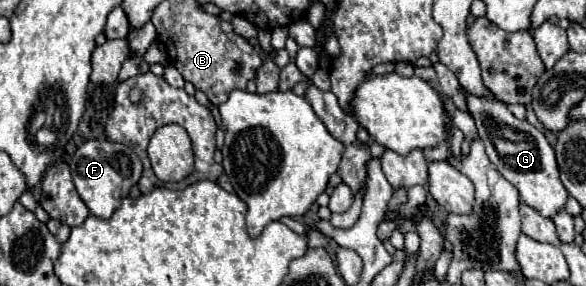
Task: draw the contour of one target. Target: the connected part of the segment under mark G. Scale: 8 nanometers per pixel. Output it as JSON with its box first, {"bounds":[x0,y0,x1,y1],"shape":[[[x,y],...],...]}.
{"bounds":[467,93,569,217],"shape":[[[467,93],[467,105],[475,119],[477,131],[481,141],[485,143],[487,155],[491,163],[497,167],[497,171],[517,187],[521,201],[529,207],[533,207],[543,217],[553,217],[557,211],[565,207],[565,201],[569,193],[565,191],[559,169],[555,161],[555,151],[549,145],[547,137],[529,125],[527,121],[519,121],[511,115],[511,111],[505,107],[505,103],[495,99],[479,99],[471,93]]]}

